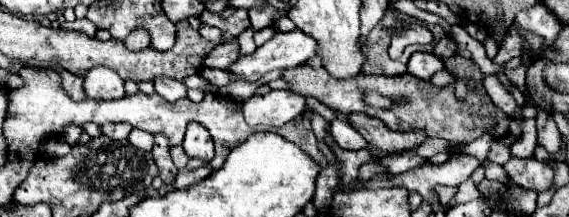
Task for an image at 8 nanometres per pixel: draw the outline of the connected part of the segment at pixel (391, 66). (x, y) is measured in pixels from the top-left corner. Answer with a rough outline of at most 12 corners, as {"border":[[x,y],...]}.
{"border":[[374,27],[362,47],[364,75],[402,75],[412,53],[434,51],[410,45],[400,59],[388,57],[388,31]]}

